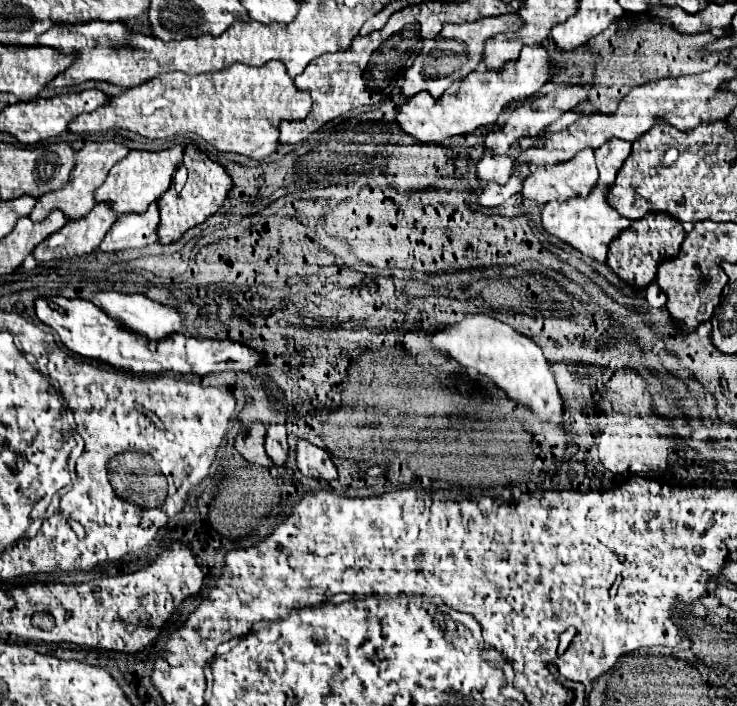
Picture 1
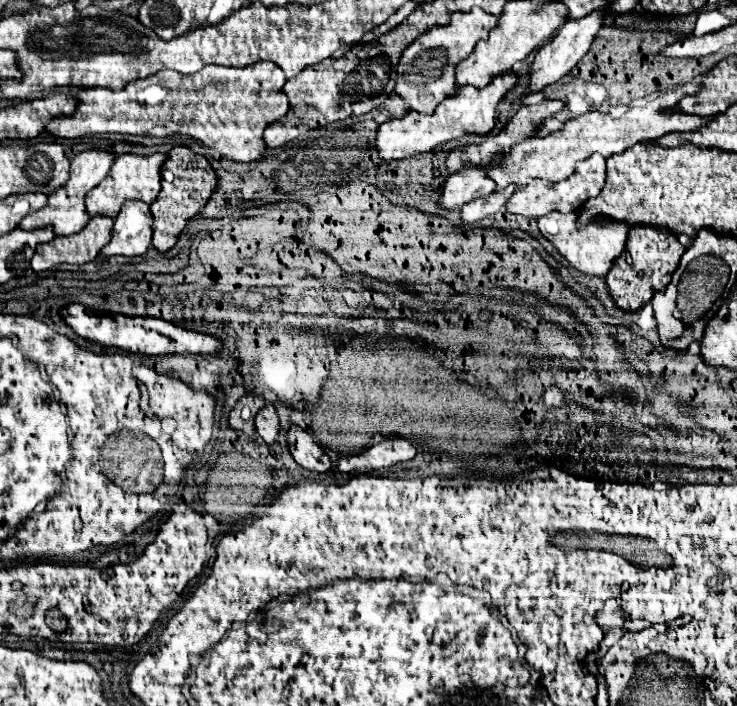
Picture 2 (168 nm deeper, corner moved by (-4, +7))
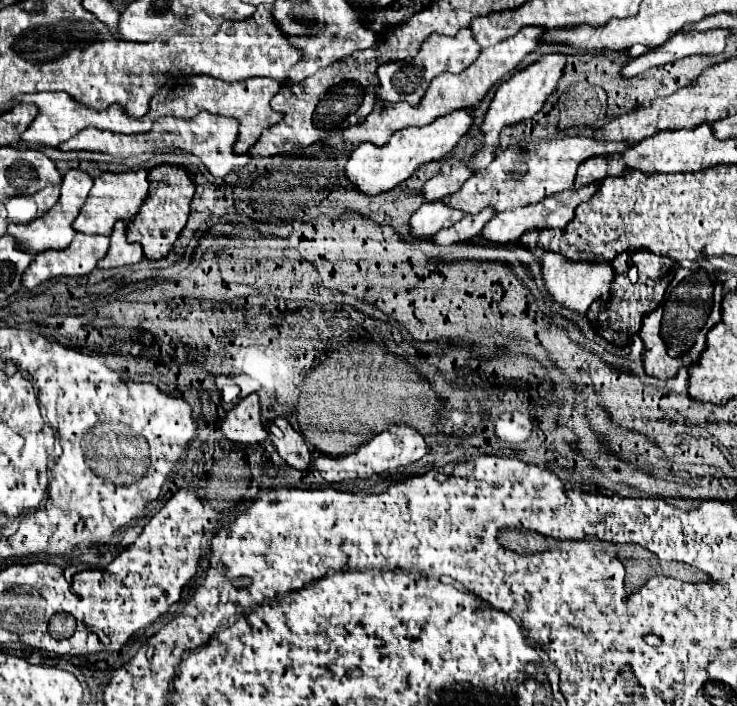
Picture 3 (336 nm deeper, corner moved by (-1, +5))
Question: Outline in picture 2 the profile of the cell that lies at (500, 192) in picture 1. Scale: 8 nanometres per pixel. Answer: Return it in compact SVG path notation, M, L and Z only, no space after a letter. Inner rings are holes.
M476 199L470 201L466 205L460 207L460 223L462 225L474 225L478 221L482 221L486 217L486 201L484 199Z

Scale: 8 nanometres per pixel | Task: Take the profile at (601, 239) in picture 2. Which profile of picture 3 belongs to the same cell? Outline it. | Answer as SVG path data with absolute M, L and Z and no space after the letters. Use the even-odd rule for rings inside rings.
M543 251L543 277L545 277L545 285L555 301L563 303L565 307L569 307L573 311L585 313L595 299L603 299L603 301L609 299L615 271L613 271L613 265L605 259L597 259L593 263L591 261L571 261L561 253Z

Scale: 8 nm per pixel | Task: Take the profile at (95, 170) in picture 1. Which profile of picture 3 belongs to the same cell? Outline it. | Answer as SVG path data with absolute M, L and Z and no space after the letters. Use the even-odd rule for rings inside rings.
M81 169L67 171L65 177L63 177L59 201L43 217L31 221L31 223L17 223L17 225L13 223L13 225L9 225L7 233L13 235L17 239L17 245L21 243L21 247L25 247L25 251L29 251L29 253L41 253L41 251L47 251L47 249L65 249L77 233L73 229L73 221L79 215L91 187L93 187L93 177L89 173L85 173Z

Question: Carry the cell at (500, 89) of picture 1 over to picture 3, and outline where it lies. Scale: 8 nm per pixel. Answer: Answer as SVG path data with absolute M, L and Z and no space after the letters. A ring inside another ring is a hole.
M459 109L443 117L437 117L435 123L429 123L425 127L401 129L393 133L393 137L381 147L375 143L361 143L357 149L353 149L345 165L345 173L363 193L377 195L381 191L389 191L399 183L403 183L405 179L409 179L419 165L433 159L441 159L447 153L451 153L461 141L461 137L471 129L471 125L473 125L473 109Z

